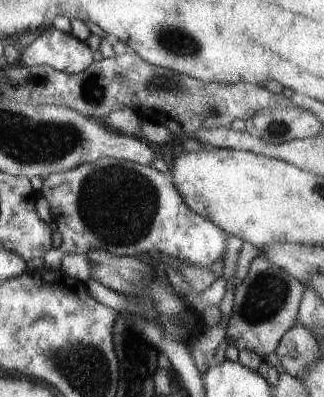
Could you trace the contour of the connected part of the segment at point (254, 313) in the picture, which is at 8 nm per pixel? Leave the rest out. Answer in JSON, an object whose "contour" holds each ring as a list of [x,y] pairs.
{"contour":[[[264,255],[255,257],[250,263],[247,276],[235,289],[234,307],[224,341],[239,351],[249,349],[265,359],[276,350],[283,335],[297,324],[304,290],[301,281],[278,268]]]}

